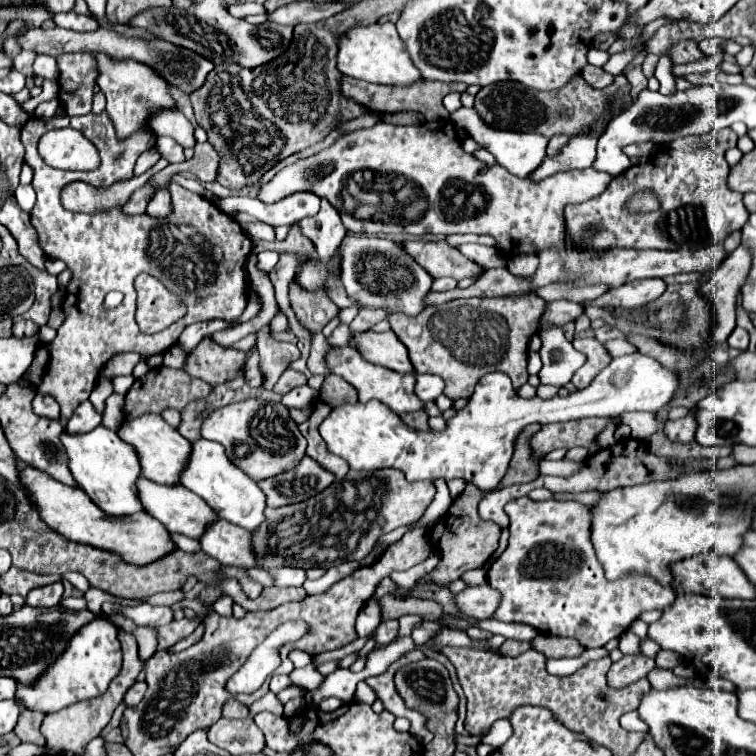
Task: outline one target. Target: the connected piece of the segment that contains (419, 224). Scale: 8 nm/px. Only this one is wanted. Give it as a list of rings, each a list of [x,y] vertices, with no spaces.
[[[438,119],[422,125],[390,125],[390,123],[378,123],[370,129],[360,129],[348,135],[342,135],[336,143],[332,143],[328,149],[322,149],[320,153],[298,159],[294,165],[284,167],[278,171],[268,183],[260,185],[258,199],[266,203],[276,203],[288,195],[310,191],[318,195],[320,199],[326,199],[332,203],[334,209],[340,211],[340,217],[344,225],[350,231],[356,231],[356,217],[346,213],[346,203],[342,197],[342,191],[346,189],[346,179],[352,177],[356,171],[376,171],[378,177],[386,175],[404,175],[408,181],[402,191],[396,193],[400,203],[412,203],[404,205],[404,215],[398,221],[398,229],[392,229],[388,233],[410,233],[410,235],[426,235],[426,233],[476,233],[476,235],[492,235],[498,241],[500,251],[506,257],[522,255],[522,253],[540,253],[546,247],[552,247],[556,243],[564,243],[564,231],[562,231],[562,213],[568,203],[584,203],[592,197],[598,197],[606,187],[610,185],[612,175],[600,173],[596,169],[582,169],[582,171],[570,171],[570,173],[558,173],[550,179],[544,179],[540,183],[532,183],[530,179],[520,179],[508,173],[500,165],[486,165],[478,159],[474,159],[470,153],[464,153],[460,139],[456,139],[454,123],[450,119]]]

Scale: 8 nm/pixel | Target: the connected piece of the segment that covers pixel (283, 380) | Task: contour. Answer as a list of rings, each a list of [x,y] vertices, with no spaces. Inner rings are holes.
[[[286,369],[286,371],[282,373],[282,377],[278,379],[278,383],[274,385],[274,391],[280,393],[280,395],[284,395],[284,393],[288,393],[288,391],[294,389],[294,387],[304,385],[306,381],[308,381],[308,379],[306,379],[302,373],[298,373],[298,371],[294,371],[294,369]]]

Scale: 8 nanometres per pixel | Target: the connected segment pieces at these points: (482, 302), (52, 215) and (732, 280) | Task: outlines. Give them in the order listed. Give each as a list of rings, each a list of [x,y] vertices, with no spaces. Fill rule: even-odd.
[[[512,295],[512,297],[494,297],[494,299],[454,299],[442,305],[426,307],[420,315],[398,315],[390,313],[388,321],[398,339],[406,345],[414,373],[434,373],[440,375],[446,383],[444,395],[450,399],[470,397],[476,383],[492,371],[502,371],[512,379],[512,385],[518,389],[528,381],[526,359],[528,359],[528,343],[534,333],[538,333],[540,319],[544,313],[546,301],[538,295]]]
[[[86,113],[82,117],[52,117],[52,119],[28,119],[22,127],[22,145],[26,149],[26,163],[34,171],[34,189],[36,189],[36,205],[30,211],[30,223],[38,233],[40,249],[50,259],[62,259],[68,269],[74,273],[68,283],[70,295],[64,301],[66,321],[58,329],[58,335],[52,343],[40,345],[28,381],[36,385],[36,389],[44,395],[52,395],[62,415],[70,417],[74,409],[86,401],[98,381],[100,369],[118,353],[136,351],[140,355],[160,353],[176,345],[184,327],[210,321],[210,319],[236,319],[246,309],[246,261],[252,253],[252,241],[242,233],[244,229],[236,219],[222,213],[212,201],[196,195],[182,185],[172,183],[168,187],[172,197],[172,213],[168,217],[150,217],[142,215],[126,215],[122,207],[114,207],[110,211],[98,211],[94,215],[86,213],[70,213],[62,207],[60,191],[74,181],[90,183],[92,187],[110,187],[116,181],[126,181],[134,177],[134,163],[142,151],[154,147],[156,135],[146,135],[146,131],[138,131],[138,135],[130,135],[130,139],[118,139],[114,131],[114,123],[104,113],[94,115]],[[58,127],[78,127],[86,139],[94,143],[100,155],[100,167],[92,171],[62,171],[52,169],[38,155],[38,139],[42,133]],[[140,273],[150,273],[162,283],[178,293],[188,313],[180,321],[172,323],[166,331],[146,335],[138,329],[134,319],[134,279]],[[110,291],[120,291],[124,301],[108,311],[104,307],[104,297]]]
[[[738,245],[732,255],[724,259],[724,263],[708,275],[708,281],[702,283],[702,295],[712,303],[716,313],[716,327],[710,339],[710,345],[722,343],[728,339],[734,323],[736,297],[742,287],[742,279],[746,279],[746,271],[750,271],[750,251]]]

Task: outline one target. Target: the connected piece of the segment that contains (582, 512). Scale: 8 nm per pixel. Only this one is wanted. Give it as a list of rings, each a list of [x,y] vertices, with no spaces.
[[[520,497],[506,505],[506,513],[510,517],[510,543],[506,551],[492,563],[486,575],[488,585],[500,593],[500,605],[494,613],[496,621],[526,623],[540,633],[574,637],[582,647],[604,647],[610,639],[620,637],[632,625],[632,621],[640,617],[640,613],[650,609],[666,609],[674,603],[674,591],[660,585],[654,577],[633,572],[613,582],[604,577],[602,565],[592,559],[594,549],[590,543],[590,509],[586,505],[576,501],[532,501],[528,497]]]

